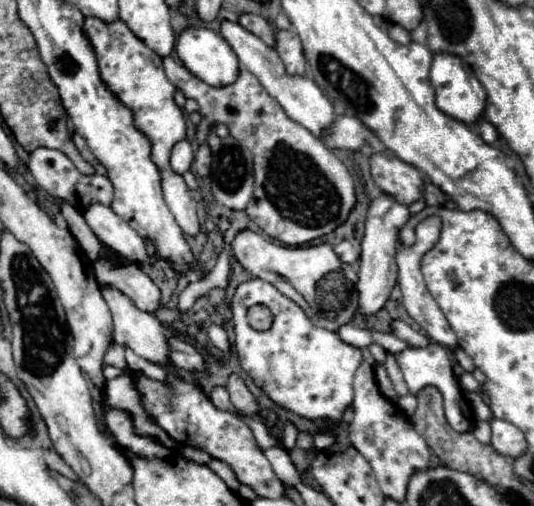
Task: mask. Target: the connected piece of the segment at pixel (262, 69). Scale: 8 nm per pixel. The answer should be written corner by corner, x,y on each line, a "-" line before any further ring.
222,22
220,34
224,36
224,40
232,46
232,50
238,54
240,60
240,70
248,70
252,72
260,84
266,88
266,92
278,100
278,104
284,108
284,112
298,124
302,124
304,128
308,128
312,134
320,136
320,128
324,128
324,124
332,124
332,120
336,118
332,102
324,96
324,92
316,86
314,80
306,78
306,76
290,76
276,52
276,48
264,44
258,36
252,36
252,32
244,30
238,22

